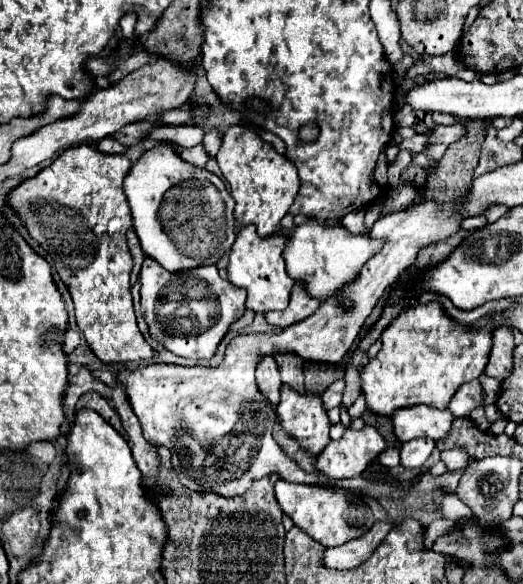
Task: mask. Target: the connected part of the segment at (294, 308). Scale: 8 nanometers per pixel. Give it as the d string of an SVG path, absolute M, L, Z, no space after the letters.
M297 282L291 290L291 302L285 308L285 312L281 312L281 316L277 312L269 312L269 314L265 314L265 318L267 318L269 324L287 328L287 326L311 316L319 306L321 306L321 300L311 298L305 290L305 284L301 286L301 282Z

